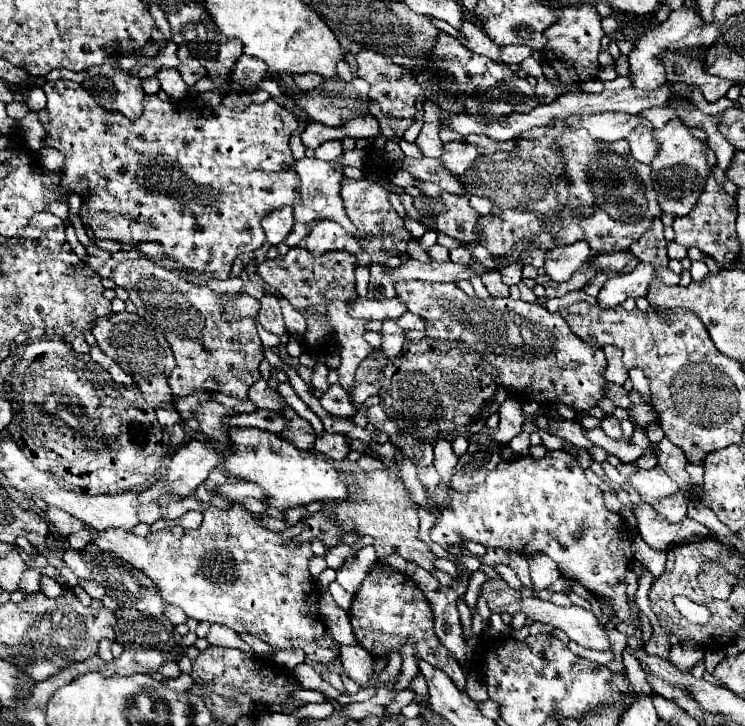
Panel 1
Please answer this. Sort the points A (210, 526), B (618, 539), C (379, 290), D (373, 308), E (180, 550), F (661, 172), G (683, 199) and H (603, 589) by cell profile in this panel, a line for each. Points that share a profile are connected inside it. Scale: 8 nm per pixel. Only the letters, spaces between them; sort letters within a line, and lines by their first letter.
A E
B H
C
D
F G

